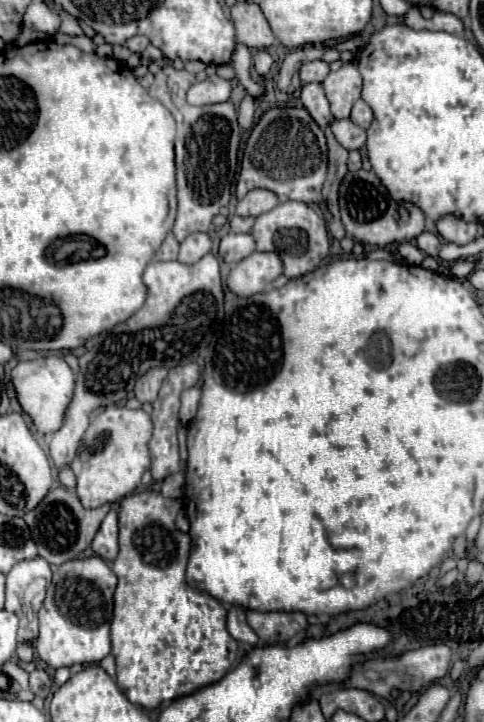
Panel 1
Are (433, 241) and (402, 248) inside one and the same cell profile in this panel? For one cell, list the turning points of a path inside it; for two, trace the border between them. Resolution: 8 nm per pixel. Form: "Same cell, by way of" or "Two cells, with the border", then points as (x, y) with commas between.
Two cells, with the border (414, 241), (414, 243), (417, 244), (418, 249), (420, 249), (422, 253), (425, 253), (425, 256)

